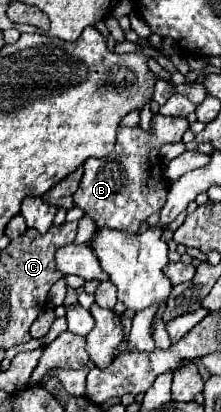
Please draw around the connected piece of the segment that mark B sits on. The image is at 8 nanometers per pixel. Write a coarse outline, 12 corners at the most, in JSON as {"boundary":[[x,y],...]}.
{"boundary":[[187,118],[153,134],[119,126],[113,154],[85,162],[75,206],[97,228],[137,232],[167,198],[159,148]]}

